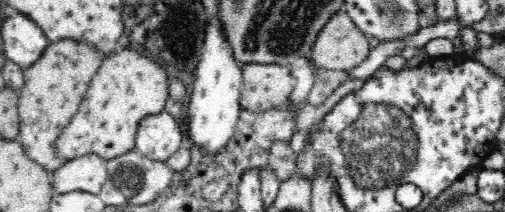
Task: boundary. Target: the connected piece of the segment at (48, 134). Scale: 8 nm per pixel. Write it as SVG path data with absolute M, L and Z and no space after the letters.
M60 39L51 42L43 55L24 69L24 85L20 89L18 104L20 133L16 140L23 144L25 154L44 169L57 171L67 163L56 154L55 141L76 115L93 75L105 58L105 54L88 43Z

